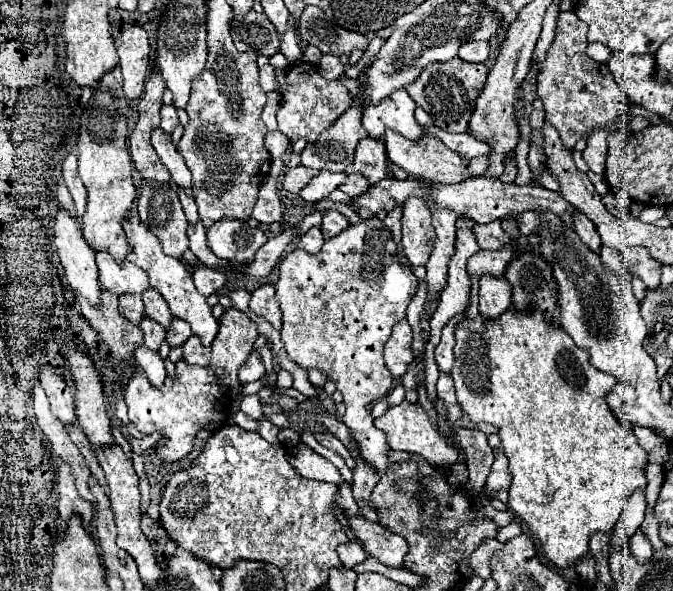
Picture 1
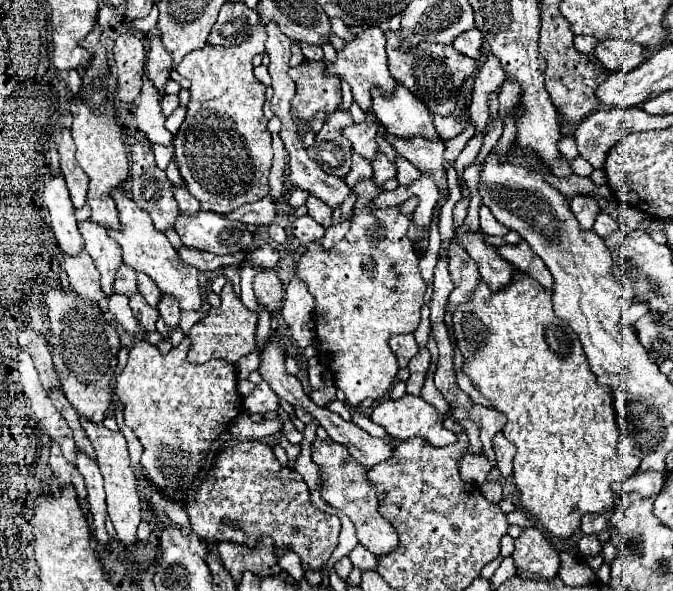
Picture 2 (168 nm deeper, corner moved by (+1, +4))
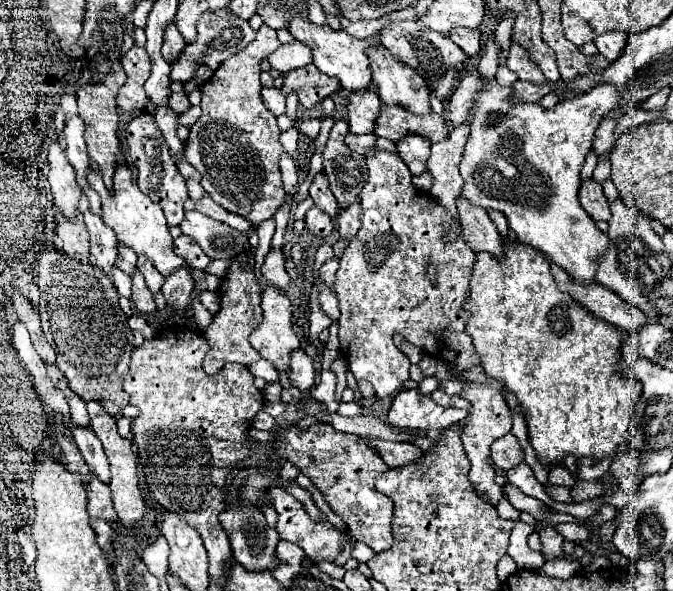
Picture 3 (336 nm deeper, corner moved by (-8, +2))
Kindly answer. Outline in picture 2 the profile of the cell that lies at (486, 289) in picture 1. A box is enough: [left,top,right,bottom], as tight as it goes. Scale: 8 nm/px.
[454,226,512,292]

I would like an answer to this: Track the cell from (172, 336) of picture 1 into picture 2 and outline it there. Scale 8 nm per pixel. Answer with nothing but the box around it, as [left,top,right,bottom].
[158,296,180,330]

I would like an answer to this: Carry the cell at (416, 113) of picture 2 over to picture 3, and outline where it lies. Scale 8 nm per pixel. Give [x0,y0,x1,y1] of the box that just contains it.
[367,44,429,114]

